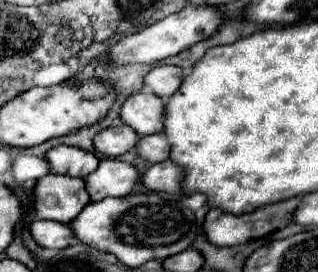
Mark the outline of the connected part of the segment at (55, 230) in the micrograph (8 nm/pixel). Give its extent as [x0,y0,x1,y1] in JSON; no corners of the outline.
[29,221,77,249]

